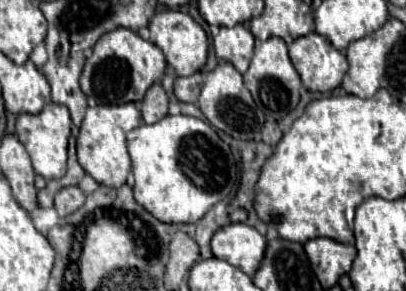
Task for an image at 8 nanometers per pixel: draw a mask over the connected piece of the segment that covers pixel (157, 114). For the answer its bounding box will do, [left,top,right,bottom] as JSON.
[142,83,168,123]

